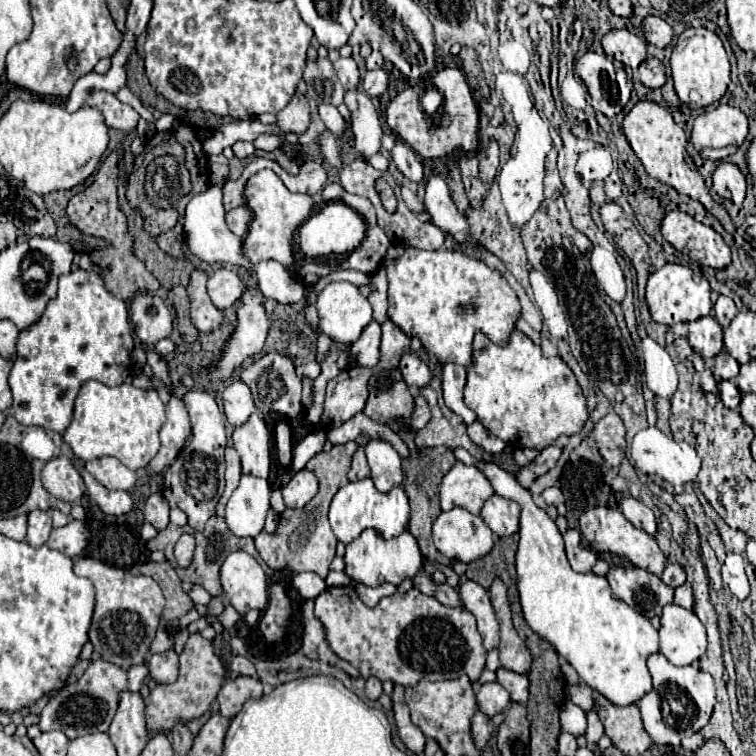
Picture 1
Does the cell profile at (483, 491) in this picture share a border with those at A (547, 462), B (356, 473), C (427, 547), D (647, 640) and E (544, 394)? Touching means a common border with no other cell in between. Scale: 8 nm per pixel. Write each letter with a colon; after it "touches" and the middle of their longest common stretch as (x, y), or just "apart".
A: apart
B: apart
C: touches (439, 485)
D: touches (481, 472)
E: apart

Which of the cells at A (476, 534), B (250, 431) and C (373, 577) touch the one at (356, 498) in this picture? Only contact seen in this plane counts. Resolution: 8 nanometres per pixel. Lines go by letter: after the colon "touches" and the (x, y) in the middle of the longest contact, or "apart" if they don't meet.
A: apart
B: apart
C: touches (378, 533)

